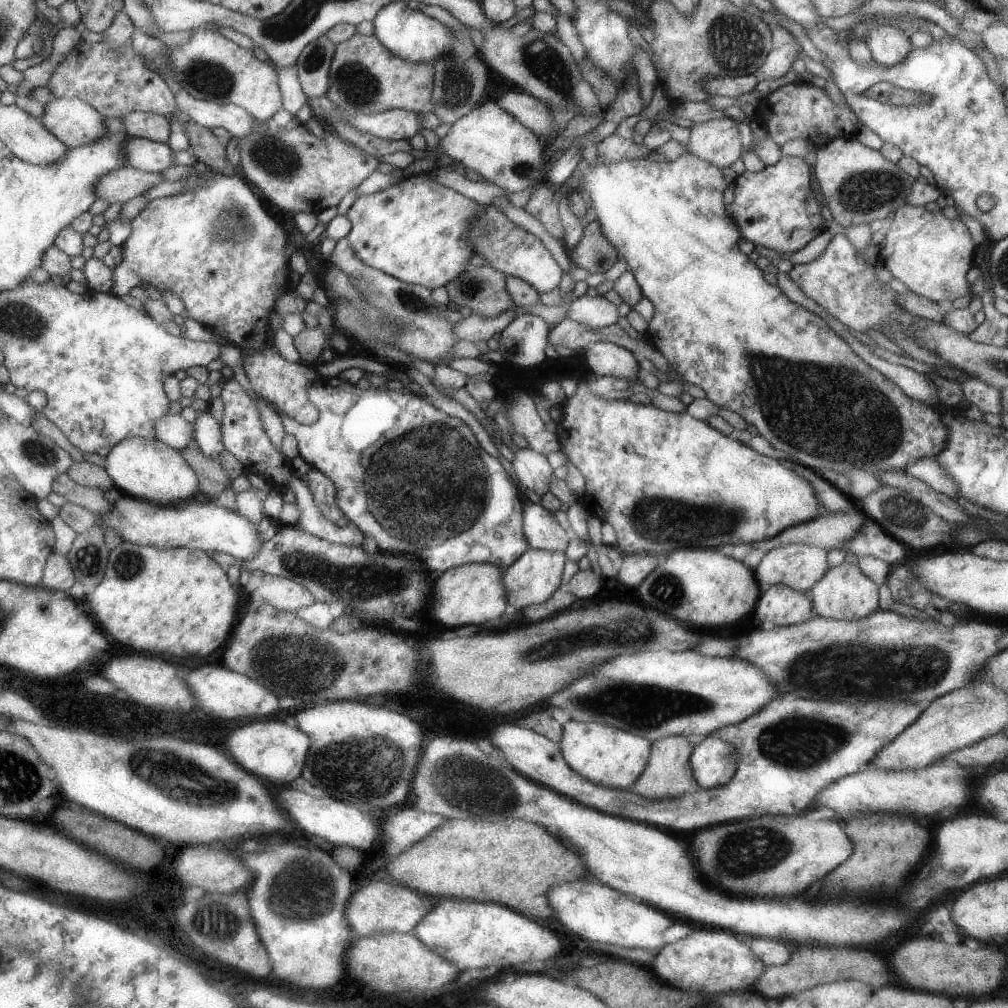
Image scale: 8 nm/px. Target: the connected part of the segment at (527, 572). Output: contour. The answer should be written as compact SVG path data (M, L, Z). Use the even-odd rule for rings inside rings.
M527 549L513 564L503 569L501 582L507 604L516 610L524 609L529 605L545 602L561 584L562 570L566 556L559 551L542 551L541 549Z

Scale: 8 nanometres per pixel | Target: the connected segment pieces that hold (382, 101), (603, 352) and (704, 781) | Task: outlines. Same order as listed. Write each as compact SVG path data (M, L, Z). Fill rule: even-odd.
M356 32L351 38L336 44L324 95L341 111L354 106L363 113L403 109L420 115L433 110L433 81L434 68L431 63L410 63L389 52L373 33L361 35Z
M597 341L581 348L588 367L597 377L614 376L623 380L634 381L639 370L638 361L629 350L613 343Z
M706 735L693 741L689 764L699 788L709 789L727 784L737 769L730 758L735 751L730 743Z

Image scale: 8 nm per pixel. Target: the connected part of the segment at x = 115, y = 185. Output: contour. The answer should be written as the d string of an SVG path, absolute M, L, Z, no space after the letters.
M123 166L107 171L94 184L94 196L107 202L122 204L138 194L143 194L154 184L162 181L160 173L143 172Z

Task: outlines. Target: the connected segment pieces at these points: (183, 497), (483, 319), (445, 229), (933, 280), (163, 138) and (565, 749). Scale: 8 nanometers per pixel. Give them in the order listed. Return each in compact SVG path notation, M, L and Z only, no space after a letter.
M129 437L113 445L104 456L106 473L121 494L150 503L167 505L187 501L200 491L195 471L182 454L157 439Z
M517 305L511 306L496 314L494 317L473 315L464 318L463 321L454 324L455 340L467 339L473 342L491 339L493 334L499 334L515 317Z
M428 172L410 175L387 188L365 196L361 195L347 209L350 231L345 238L354 255L370 267L382 270L386 275L404 283L421 285L432 290L443 287L467 270L467 262L474 255L468 239L470 223L480 214L480 205L460 193L437 183Z
M903 204L894 212L893 220L883 231L883 238L885 243L874 255L879 256L893 278L900 280L911 293L940 305L971 294L965 273L974 266L977 245L960 219L946 218L939 208L927 211L924 207Z
M128 112L121 118L126 134L167 144L171 119L155 113Z
M568 721L562 725L560 755L573 772L608 789L629 790L648 763L650 740L597 723Z

